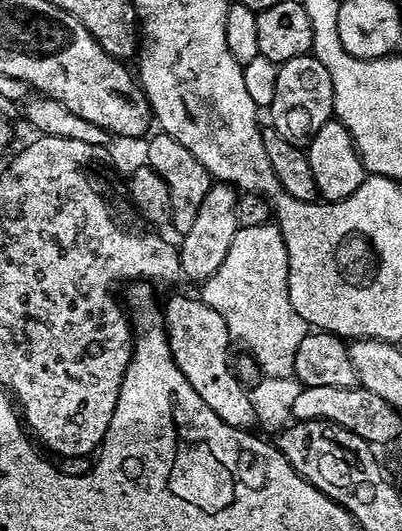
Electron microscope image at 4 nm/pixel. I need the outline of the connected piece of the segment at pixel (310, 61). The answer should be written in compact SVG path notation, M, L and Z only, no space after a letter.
M313 53L301 54L281 63L276 76L275 96L268 107L268 113L270 113L269 125L276 132L280 132L284 140L295 144L309 143L310 138L316 136L316 132L320 132L320 128L324 128L324 124L334 118L334 89L332 76L328 76L328 68L324 68L324 64L320 64L320 60L315 58Z

